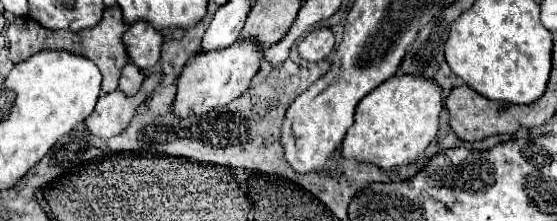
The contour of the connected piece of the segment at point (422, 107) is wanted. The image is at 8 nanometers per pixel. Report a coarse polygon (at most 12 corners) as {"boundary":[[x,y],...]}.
{"boundary":[[394,75],[358,103],[344,159],[416,163],[438,133],[442,91]]}

